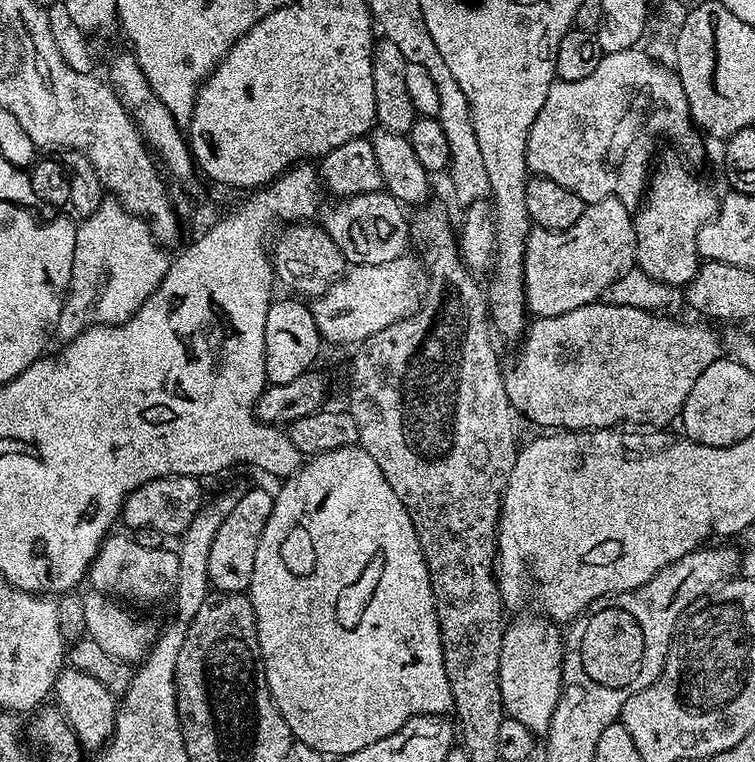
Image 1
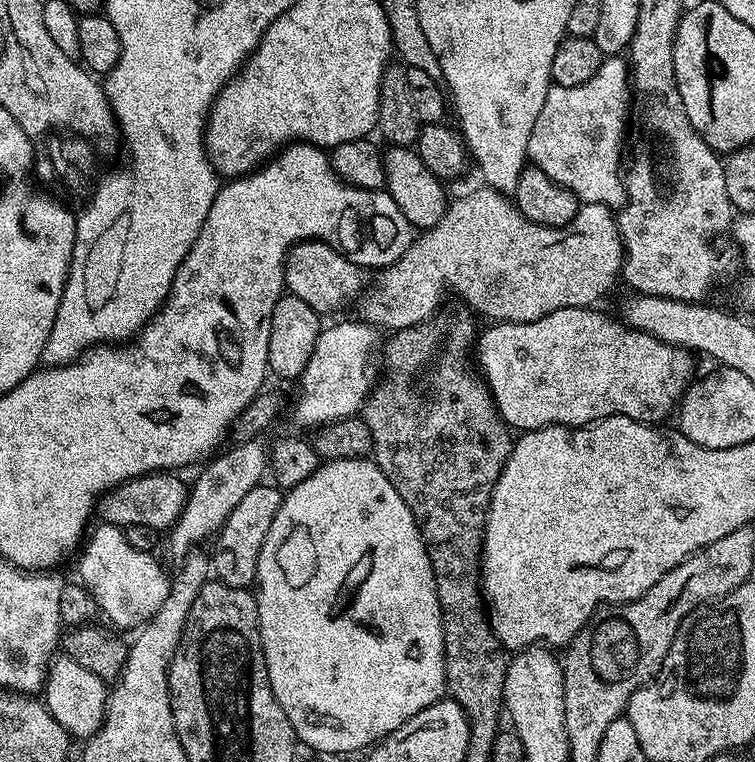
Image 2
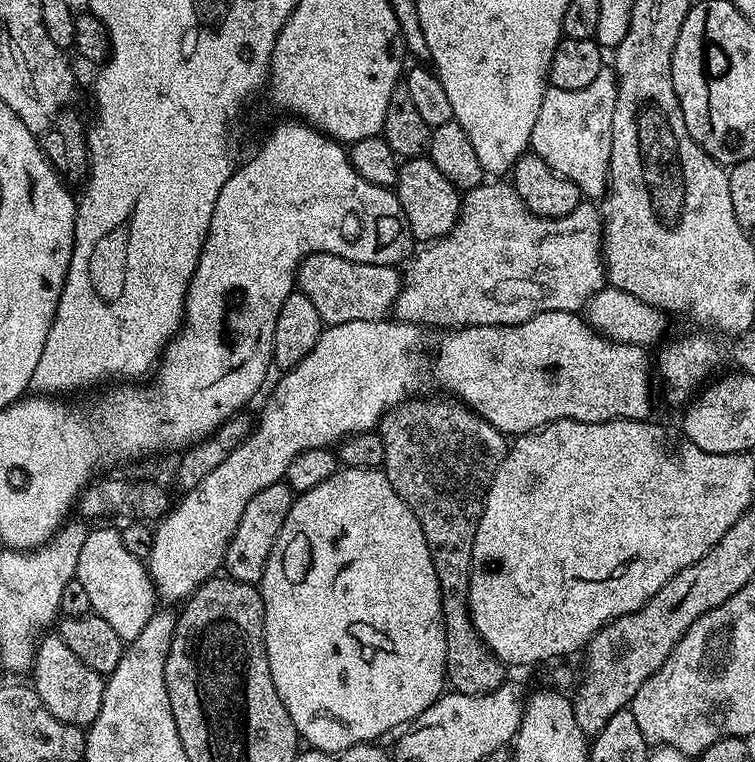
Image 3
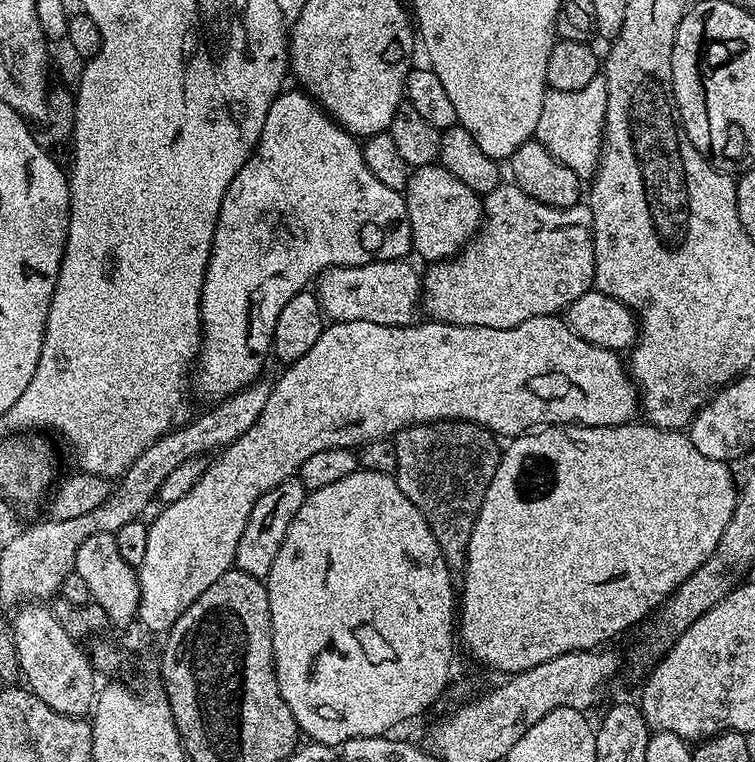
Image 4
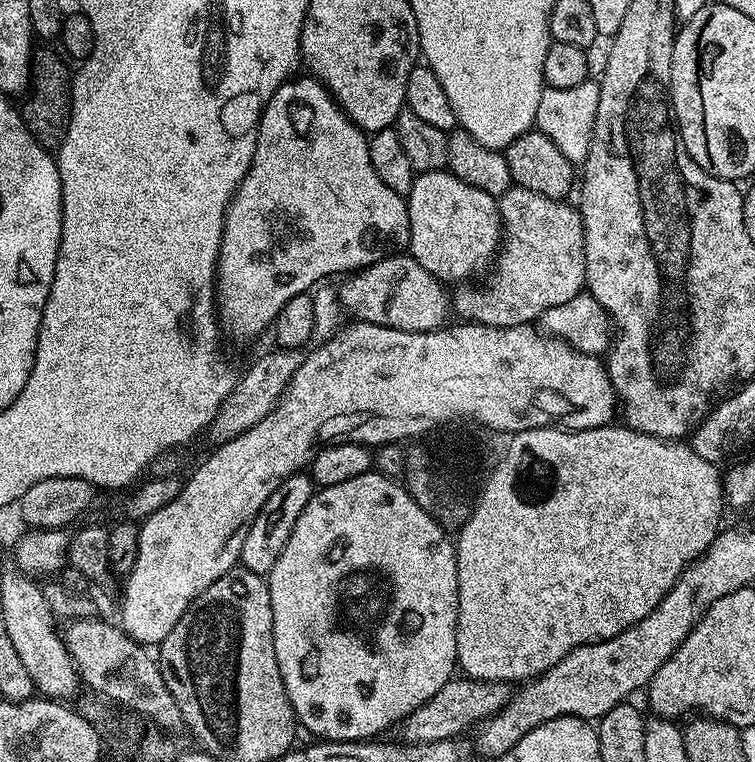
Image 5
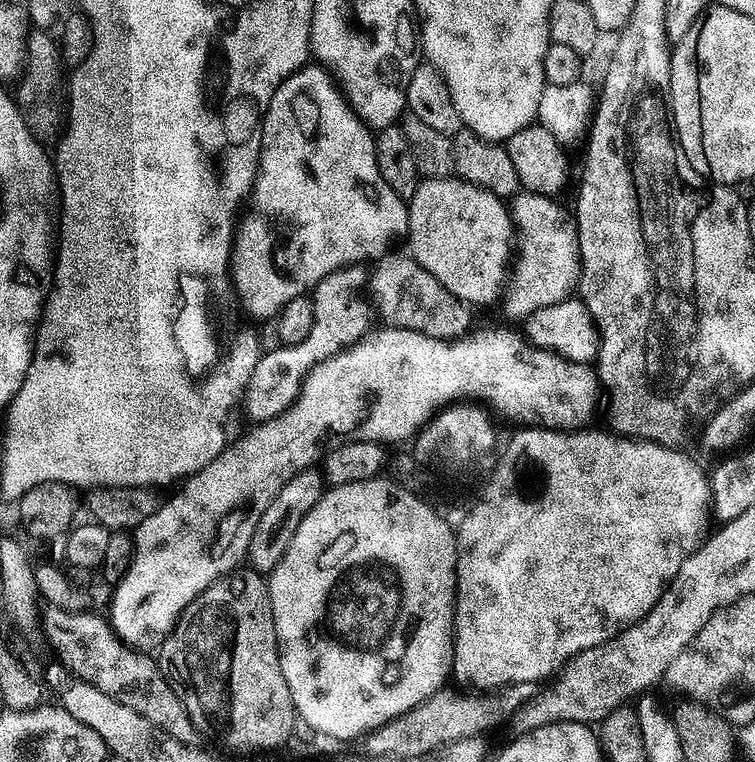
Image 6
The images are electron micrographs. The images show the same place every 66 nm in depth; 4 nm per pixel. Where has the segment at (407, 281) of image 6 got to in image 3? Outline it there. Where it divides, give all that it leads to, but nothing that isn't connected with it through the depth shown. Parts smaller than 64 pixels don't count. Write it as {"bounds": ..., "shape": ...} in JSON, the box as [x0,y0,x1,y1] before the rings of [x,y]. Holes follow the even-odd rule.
{"bounds":[296,252,402,325],"shape":[[[315,252],[300,263],[296,271],[298,290],[314,302],[325,325],[342,322],[385,319],[395,309],[400,293],[402,272],[391,264],[363,264],[338,258],[338,254]]]}

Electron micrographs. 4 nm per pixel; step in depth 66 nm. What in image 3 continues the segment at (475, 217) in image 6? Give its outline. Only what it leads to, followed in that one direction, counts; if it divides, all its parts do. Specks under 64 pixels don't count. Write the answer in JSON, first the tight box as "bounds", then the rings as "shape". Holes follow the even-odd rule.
{"bounds":[394,156,461,242],"shape":[[[413,156],[401,163],[394,191],[417,241],[431,242],[447,236],[460,217],[461,189],[451,184],[446,174],[442,174],[442,170],[438,170],[438,166],[424,156]]]}

